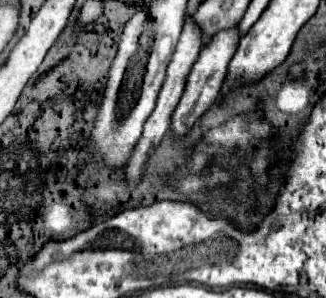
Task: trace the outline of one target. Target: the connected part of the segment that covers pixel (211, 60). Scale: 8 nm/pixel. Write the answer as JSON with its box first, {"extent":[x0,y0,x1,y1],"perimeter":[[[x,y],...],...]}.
{"extent":[170,26,240,138],"perimeter":[[[238,26],[216,32],[216,34],[204,44],[202,54],[200,54],[198,62],[194,64],[194,70],[190,72],[190,78],[188,78],[188,82],[186,82],[186,94],[182,96],[182,102],[176,106],[176,110],[174,110],[174,114],[172,114],[172,124],[170,124],[170,128],[176,132],[176,138],[182,138],[182,136],[192,128],[192,124],[196,122],[196,118],[200,118],[200,116],[212,106],[212,102],[218,98],[220,88],[222,88],[222,84],[224,84],[224,78],[226,78],[226,74],[228,74],[228,64],[230,64],[232,56],[236,54],[238,44],[240,44],[240,30],[238,30]]]}

